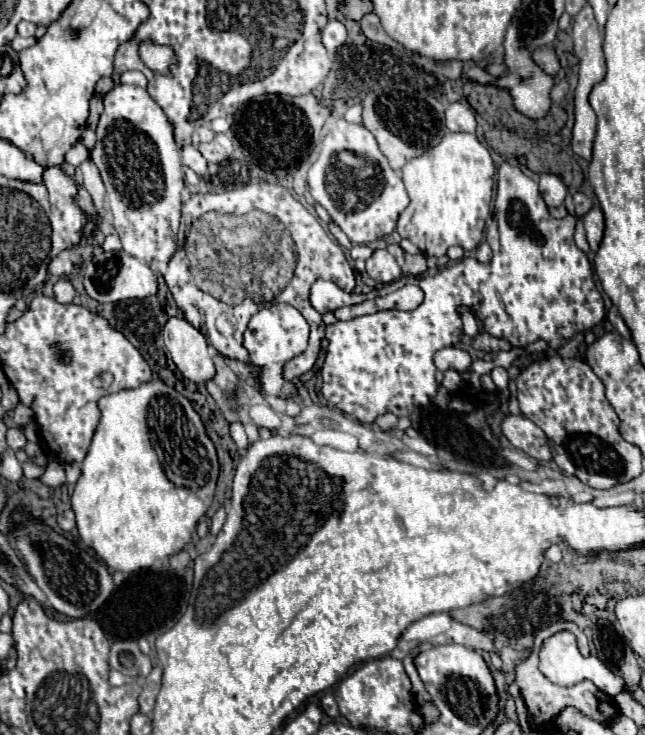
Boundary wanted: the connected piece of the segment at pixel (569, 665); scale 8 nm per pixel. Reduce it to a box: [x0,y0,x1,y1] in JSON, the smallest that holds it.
[538,630,624,697]

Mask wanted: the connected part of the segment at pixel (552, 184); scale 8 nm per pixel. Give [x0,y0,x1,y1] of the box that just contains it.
[540,174,568,206]

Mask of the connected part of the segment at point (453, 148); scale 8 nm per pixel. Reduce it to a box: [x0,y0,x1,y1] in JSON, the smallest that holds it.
[398,134,494,256]

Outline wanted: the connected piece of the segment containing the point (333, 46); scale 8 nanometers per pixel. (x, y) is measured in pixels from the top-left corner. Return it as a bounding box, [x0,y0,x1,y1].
[322,20,346,54]

